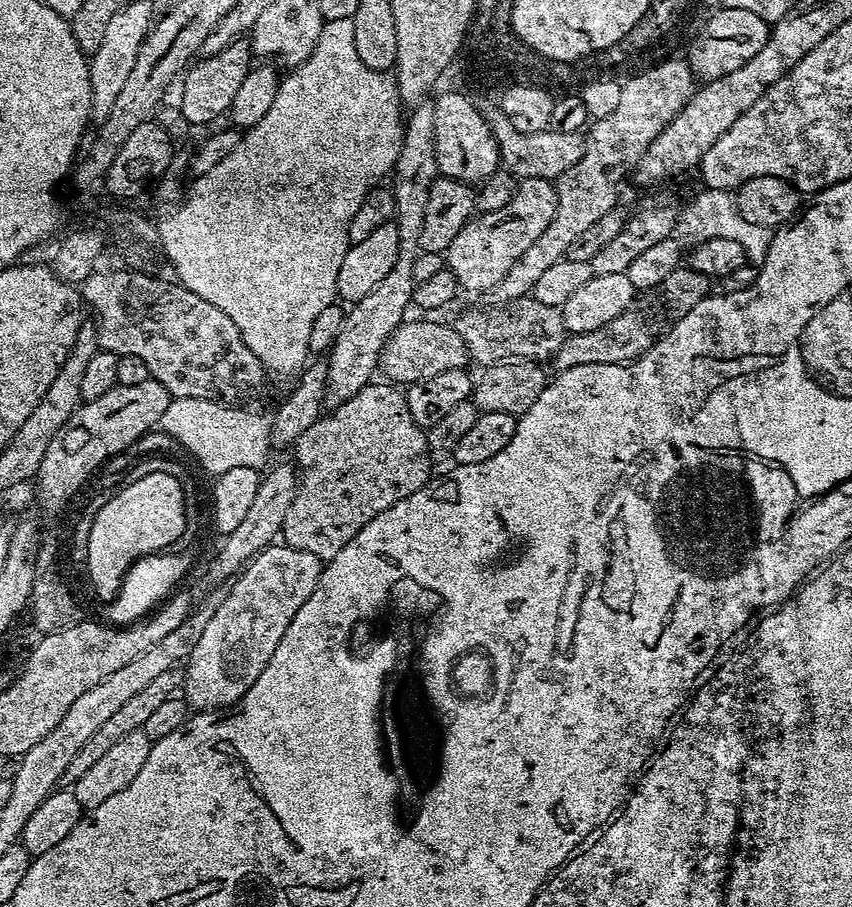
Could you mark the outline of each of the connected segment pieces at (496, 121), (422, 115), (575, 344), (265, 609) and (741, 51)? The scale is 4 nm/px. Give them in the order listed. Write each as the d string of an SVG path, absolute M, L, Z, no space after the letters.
M499 110L487 113L486 119L490 130L496 139L496 145L500 151L500 163L503 171L515 176L517 181L529 180L530 178L542 178L553 182L560 179L578 158L584 153L585 137L581 133L558 134L557 132L535 132L534 134L522 134L522 130L514 130L510 126L510 118Z
M428 102L417 104L411 109L411 112L407 115L404 125L404 145L400 148L396 167L390 176L390 187L396 207L394 223L398 230L398 258L390 269L390 274L386 274L386 278L382 278L382 282L378 286L374 286L374 290L370 290L370 294L366 294L366 298L362 298L357 304L351 305L347 309L342 322L342 330L338 330L338 338L333 342L326 356L328 385L326 386L324 403L329 409L334 409L342 402L354 398L354 394L358 394L358 390L373 383L375 376L372 375L377 375L380 367L380 355L390 338L390 334L394 334L397 326L403 324L409 315L408 308L410 309L412 304L412 292L417 285L414 278L414 258L418 258L418 254L421 252L422 221L426 219L426 206L430 202L430 186L434 186L434 182L440 176L440 167L436 161L436 151L434 150L434 110L432 104Z
M681 266L658 286L649 292L637 295L631 306L622 310L618 318L606 322L606 326L598 326L598 330L590 330L581 336L573 335L571 339L561 346L554 357L557 369L572 368L576 364L590 366L591 364L631 364L642 354L646 354L660 341L672 325L690 314L698 302L702 302L710 295L710 277L698 274L692 268Z
M283 542L264 548L231 581L226 602L214 610L198 646L188 655L183 695L196 710L224 710L240 700L266 670L286 626L302 610L302 602L314 594L320 581L322 562L306 550L294 550Z
M724 9L714 14L702 26L700 33L691 37L692 45L686 53L688 67L704 82L722 78L738 70L738 66L750 62L750 58L754 58L754 54L766 46L769 31L769 21L758 18L758 14L750 14L750 10Z

